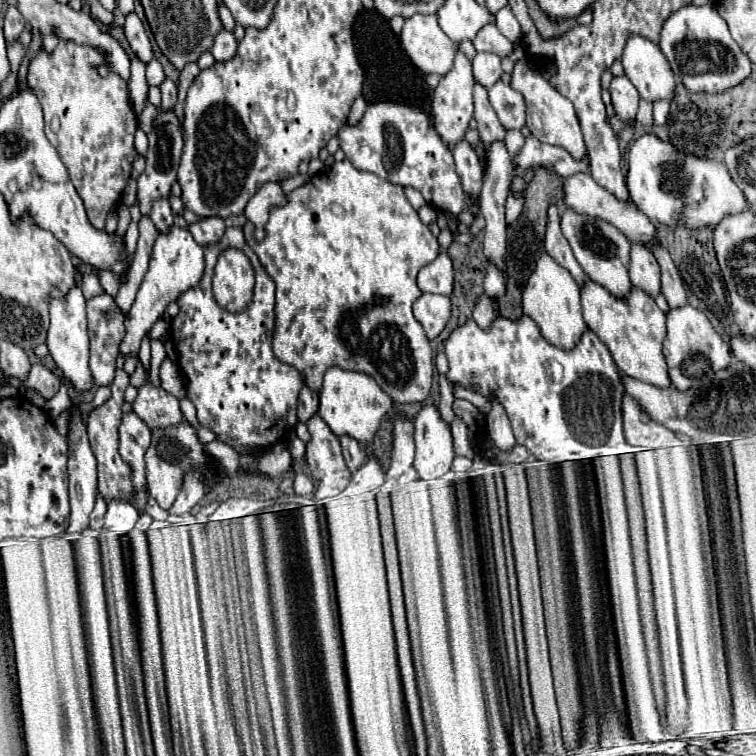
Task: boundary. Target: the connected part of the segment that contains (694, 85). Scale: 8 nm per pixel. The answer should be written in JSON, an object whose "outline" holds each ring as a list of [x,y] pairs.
{"outline":[[[687,4],[673,12],[663,24],[659,48],[669,60],[673,72],[681,76],[681,82],[691,92],[723,92],[725,88],[739,84],[739,80],[745,80],[751,72],[749,58],[731,38],[725,20],[715,12],[715,4]]]}

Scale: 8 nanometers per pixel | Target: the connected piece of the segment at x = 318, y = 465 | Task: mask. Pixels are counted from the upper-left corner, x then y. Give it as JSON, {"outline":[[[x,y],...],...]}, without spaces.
{"outline":[[[311,416],[307,422],[311,442],[307,444],[307,464],[317,480],[315,498],[327,498],[339,494],[351,480],[351,472],[345,466],[341,456],[339,438],[319,420],[319,416]]]}

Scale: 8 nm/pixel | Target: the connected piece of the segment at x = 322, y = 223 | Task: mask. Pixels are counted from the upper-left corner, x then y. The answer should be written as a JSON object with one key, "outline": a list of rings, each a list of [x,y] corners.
{"outline":[[[349,160],[313,176],[307,184],[287,194],[287,204],[273,206],[263,240],[255,238],[255,224],[243,226],[247,244],[259,256],[277,288],[277,326],[273,338],[275,356],[293,364],[305,384],[319,390],[323,374],[331,366],[367,372],[395,402],[423,402],[433,382],[433,350],[423,326],[413,316],[413,302],[421,296],[417,272],[439,254],[439,242],[407,202],[403,188],[371,172],[353,168]]]}

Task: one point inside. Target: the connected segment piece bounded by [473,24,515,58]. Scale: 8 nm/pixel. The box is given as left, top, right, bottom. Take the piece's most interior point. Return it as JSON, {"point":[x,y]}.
{"point":[490,39]}

